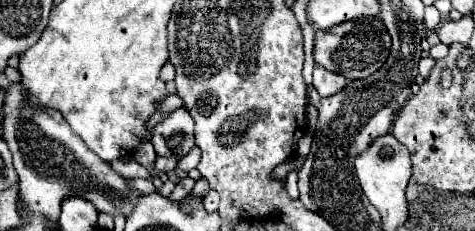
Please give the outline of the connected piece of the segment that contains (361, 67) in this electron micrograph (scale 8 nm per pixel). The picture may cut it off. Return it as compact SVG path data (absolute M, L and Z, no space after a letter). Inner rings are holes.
M367 18L367 20L341 22L329 30L317 30L313 58L319 66L335 74L341 74L347 80L361 80L375 74L385 64L385 60L389 58L389 50L391 50L391 36L385 24L379 18Z

